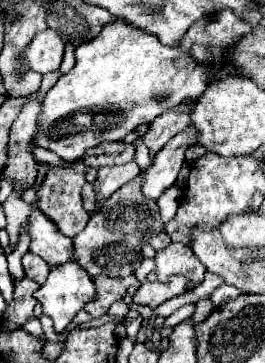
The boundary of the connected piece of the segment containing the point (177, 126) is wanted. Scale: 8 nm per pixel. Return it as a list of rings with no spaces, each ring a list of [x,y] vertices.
[[[186,100],[180,106],[174,106],[174,110],[166,110],[164,114],[156,116],[150,124],[146,134],[142,136],[144,144],[150,148],[150,156],[154,158],[154,154],[170,140],[174,138],[178,132],[182,132],[184,128],[188,128],[190,124],[190,110],[192,110],[192,102]]]

